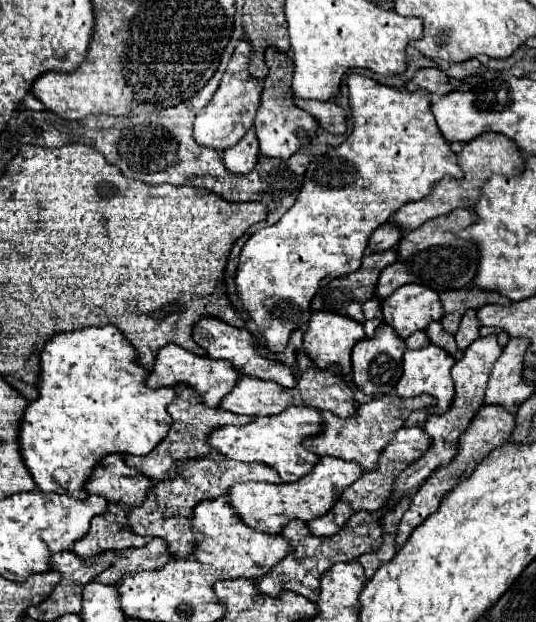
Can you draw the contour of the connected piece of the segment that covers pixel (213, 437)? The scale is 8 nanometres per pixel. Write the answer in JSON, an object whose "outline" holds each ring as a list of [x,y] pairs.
{"outline":[[[290,406],[276,416],[258,416],[246,426],[224,426],[210,434],[208,442],[214,450],[222,452],[230,460],[240,462],[264,462],[274,468],[284,482],[298,482],[300,476],[312,472],[314,464],[320,460],[314,452],[304,448],[304,440],[322,434],[322,414],[316,408]]]}

